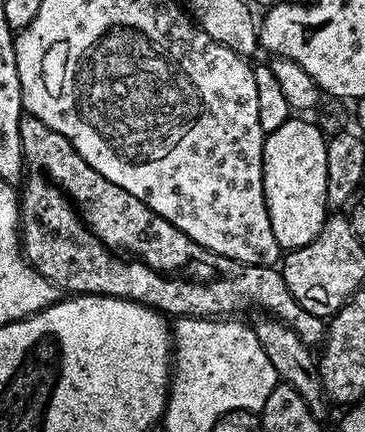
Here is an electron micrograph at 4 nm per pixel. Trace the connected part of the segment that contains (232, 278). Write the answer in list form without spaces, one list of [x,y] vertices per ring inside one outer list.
[[[30,115],[20,118],[22,154],[26,175],[22,181],[20,201],[20,247],[24,259],[42,278],[68,294],[117,296],[147,304],[172,318],[198,316],[228,318],[243,308],[260,308],[261,313],[274,316],[296,332],[304,344],[316,346],[324,339],[326,324],[321,317],[298,306],[294,294],[284,281],[279,267],[266,264],[243,264],[234,258],[214,254],[194,242],[178,226],[151,212],[134,194],[114,186],[98,170],[94,170],[74,150],[74,146],[58,130],[50,130],[46,122]]]

